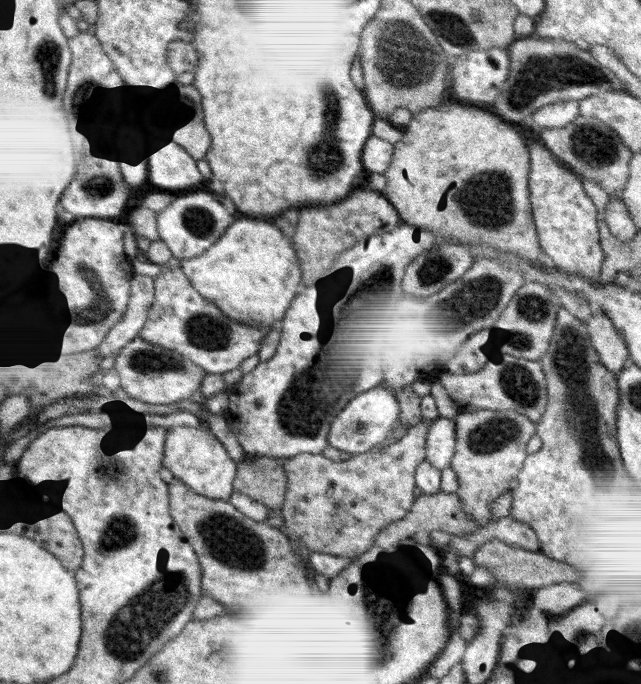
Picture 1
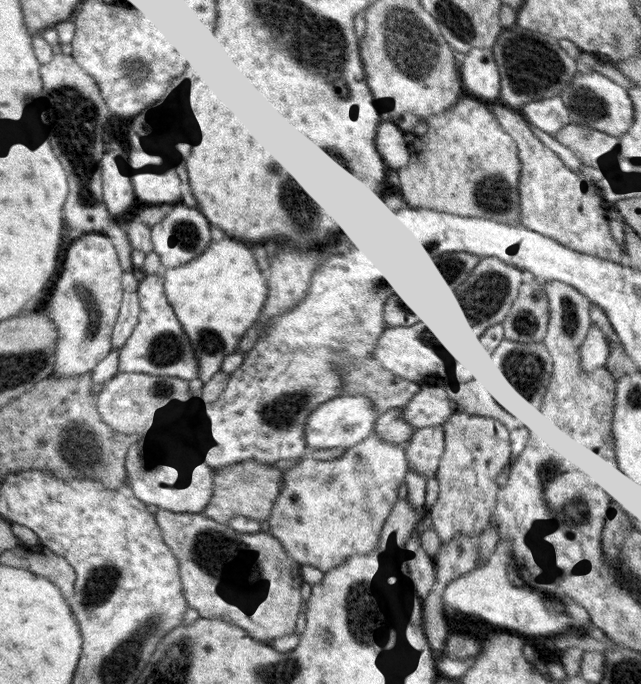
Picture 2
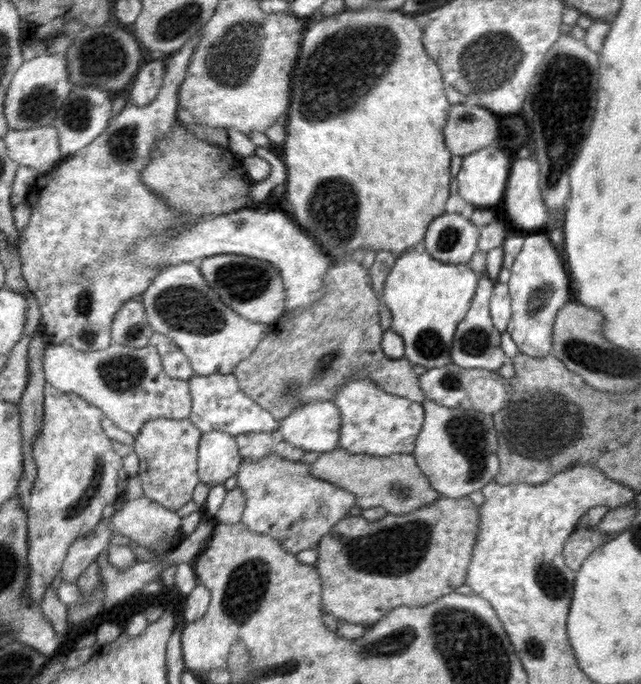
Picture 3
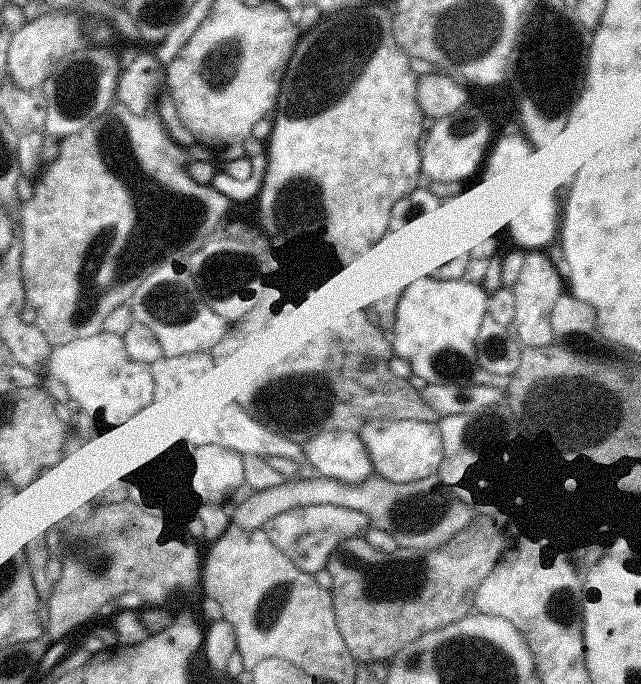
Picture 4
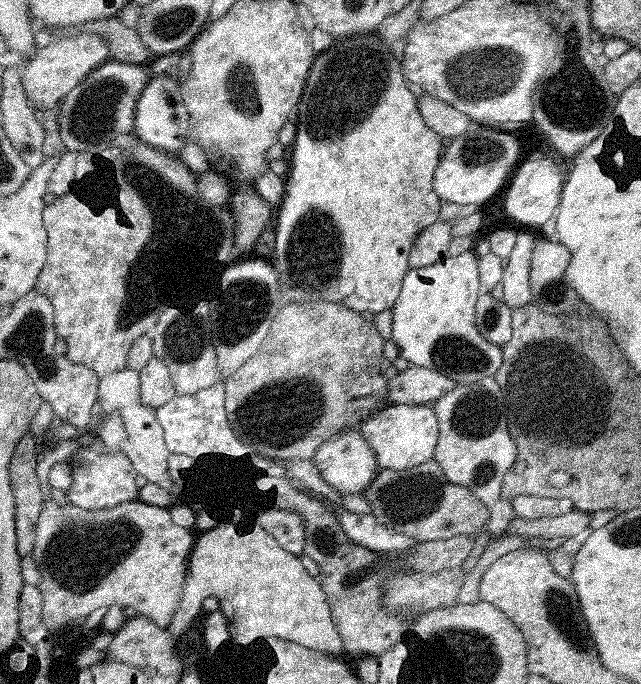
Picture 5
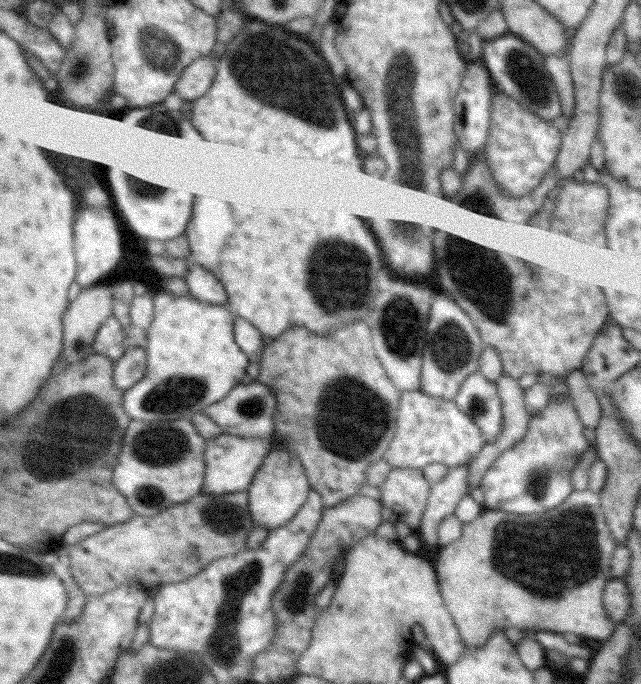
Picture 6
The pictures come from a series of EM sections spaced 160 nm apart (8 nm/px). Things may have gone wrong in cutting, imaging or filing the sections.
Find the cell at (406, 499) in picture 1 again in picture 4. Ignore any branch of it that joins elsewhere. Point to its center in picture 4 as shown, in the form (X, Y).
(305, 536)

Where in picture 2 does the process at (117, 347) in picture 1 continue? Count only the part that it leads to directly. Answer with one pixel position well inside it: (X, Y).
(128, 314)

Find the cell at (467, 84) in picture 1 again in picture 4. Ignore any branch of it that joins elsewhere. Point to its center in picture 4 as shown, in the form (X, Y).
(138, 88)

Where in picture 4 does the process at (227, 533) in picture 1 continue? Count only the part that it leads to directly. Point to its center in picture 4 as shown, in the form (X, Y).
(381, 601)

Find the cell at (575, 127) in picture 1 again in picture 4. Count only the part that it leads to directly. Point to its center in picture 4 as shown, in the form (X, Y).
(27, 111)

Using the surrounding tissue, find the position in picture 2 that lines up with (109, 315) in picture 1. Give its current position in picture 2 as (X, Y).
(93, 337)

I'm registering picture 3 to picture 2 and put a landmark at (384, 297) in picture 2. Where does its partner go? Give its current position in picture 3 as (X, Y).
(265, 271)

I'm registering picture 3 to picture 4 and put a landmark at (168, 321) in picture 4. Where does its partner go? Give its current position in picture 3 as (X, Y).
(191, 333)

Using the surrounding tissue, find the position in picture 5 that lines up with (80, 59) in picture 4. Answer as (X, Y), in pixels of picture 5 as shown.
(83, 93)

